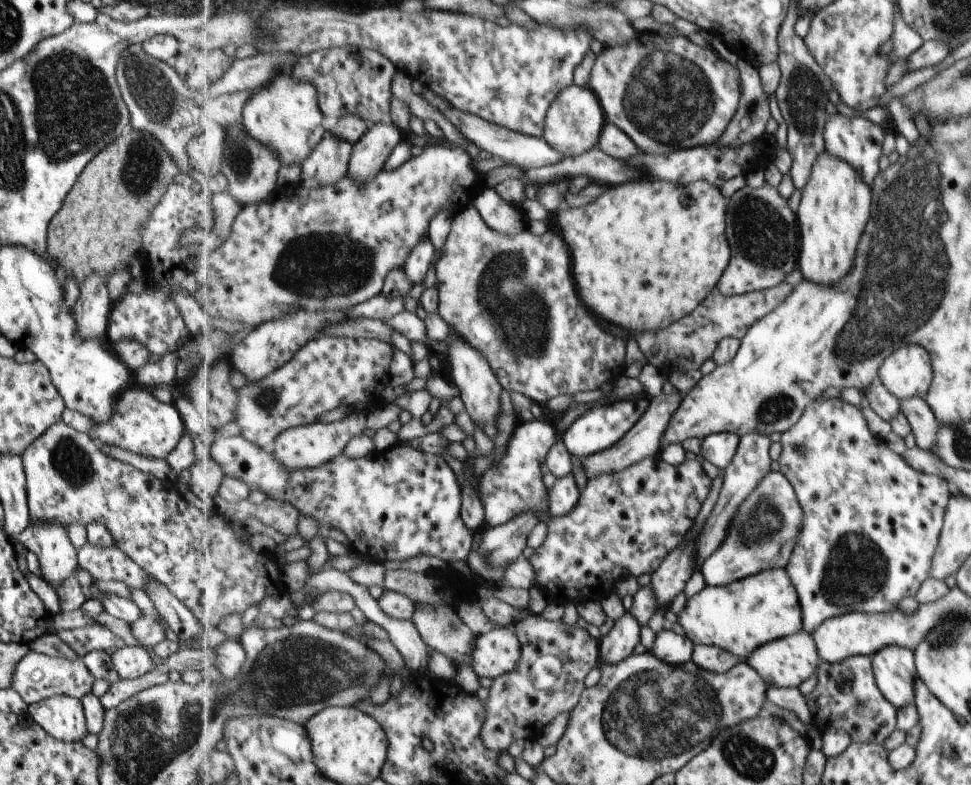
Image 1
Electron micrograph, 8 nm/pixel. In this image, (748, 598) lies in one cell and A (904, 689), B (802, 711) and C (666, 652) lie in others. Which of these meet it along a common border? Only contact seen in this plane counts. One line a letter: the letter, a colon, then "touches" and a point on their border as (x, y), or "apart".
A: apart
B: apart
C: touches (691, 640)

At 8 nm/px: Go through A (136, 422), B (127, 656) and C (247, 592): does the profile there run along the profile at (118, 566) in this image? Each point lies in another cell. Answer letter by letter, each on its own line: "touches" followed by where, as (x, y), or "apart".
A: apart
B: apart
C: touches (130, 559)

